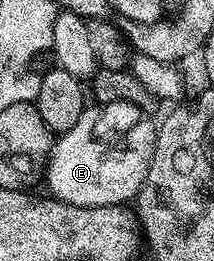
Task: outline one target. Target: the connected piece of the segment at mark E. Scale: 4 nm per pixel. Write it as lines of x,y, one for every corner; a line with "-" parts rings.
86,108
83,116
66,134
54,141
49,164
43,175
49,181
48,193
67,204
76,206
125,206
141,191
147,168
151,164
157,126
149,116
141,116
121,134
118,142
113,126
93,126
93,110

